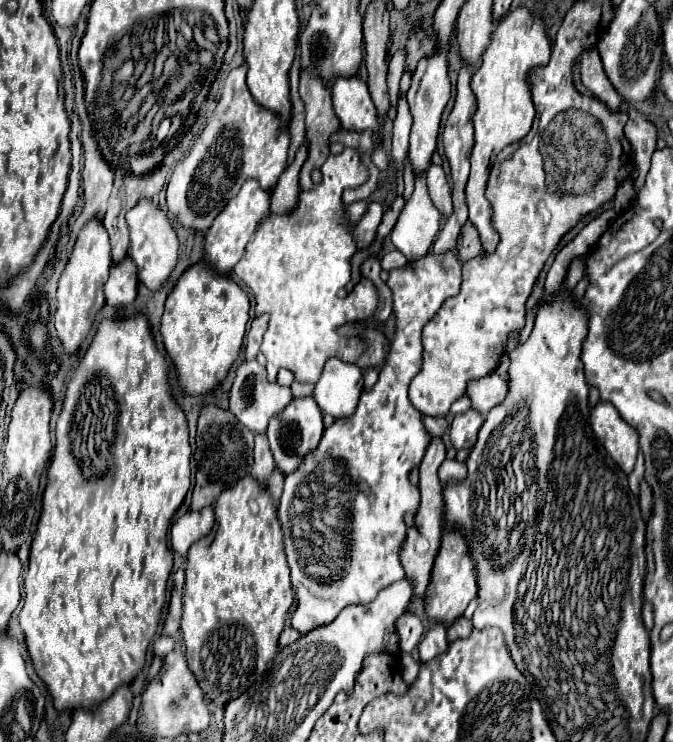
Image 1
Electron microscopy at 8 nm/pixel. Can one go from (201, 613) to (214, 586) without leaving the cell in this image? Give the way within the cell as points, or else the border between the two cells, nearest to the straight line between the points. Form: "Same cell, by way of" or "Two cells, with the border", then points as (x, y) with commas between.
Same cell, by way of (207, 598)

